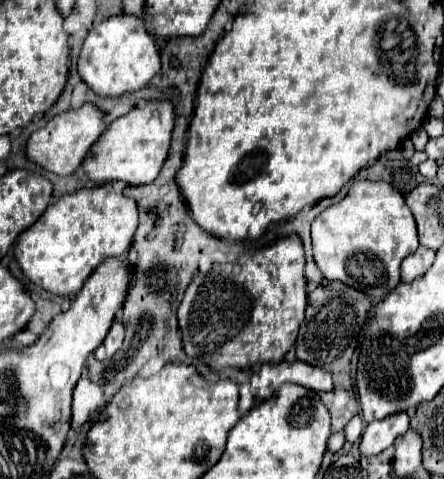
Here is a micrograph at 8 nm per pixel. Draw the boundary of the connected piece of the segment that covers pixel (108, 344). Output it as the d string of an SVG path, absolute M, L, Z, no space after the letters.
M114 321L106 339L102 341L102 345L94 351L96 359L98 361L104 361L104 359L110 359L120 347L122 347L122 341L124 341L124 325L120 321Z

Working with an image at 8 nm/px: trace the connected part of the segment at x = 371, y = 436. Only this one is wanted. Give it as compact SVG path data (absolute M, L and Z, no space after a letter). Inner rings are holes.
M404 411L388 415L386 419L380 419L380 421L372 421L364 429L364 435L360 441L360 453L378 455L386 447L390 447L398 435L402 435L408 429L410 429L410 417Z

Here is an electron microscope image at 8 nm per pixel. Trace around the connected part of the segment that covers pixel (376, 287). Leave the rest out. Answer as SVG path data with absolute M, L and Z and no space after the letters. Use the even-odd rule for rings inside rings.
M356 181L346 197L312 223L314 261L328 281L342 281L372 299L384 299L400 283L400 263L418 249L416 221L400 191L384 181Z

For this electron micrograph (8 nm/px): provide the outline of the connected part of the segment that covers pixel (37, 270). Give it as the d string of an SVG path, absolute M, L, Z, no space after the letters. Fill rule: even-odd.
M110 183L90 189L78 189L74 193L60 195L54 203L48 205L44 215L32 227L28 227L24 235L20 235L20 239L16 241L16 259L30 281L40 283L46 291L54 295L74 297L82 289L90 273L106 257L120 257L128 251L136 227L138 227L138 205L132 197L116 193Z

